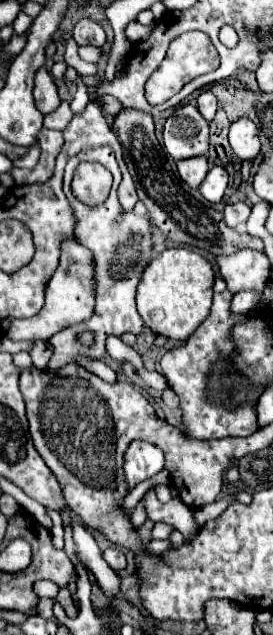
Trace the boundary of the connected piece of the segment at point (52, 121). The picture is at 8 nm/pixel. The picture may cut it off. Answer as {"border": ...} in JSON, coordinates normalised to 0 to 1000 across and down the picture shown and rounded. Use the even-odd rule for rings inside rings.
{"border":[[[227,159],[220,169],[212,169],[198,178],[176,178],[176,181],[161,184],[161,200],[168,200],[168,203],[220,203],[220,206],[227,206],[227,203],[256,194],[264,184],[271,184],[271,181],[264,181],[264,175],[256,175],[249,159]]]}

